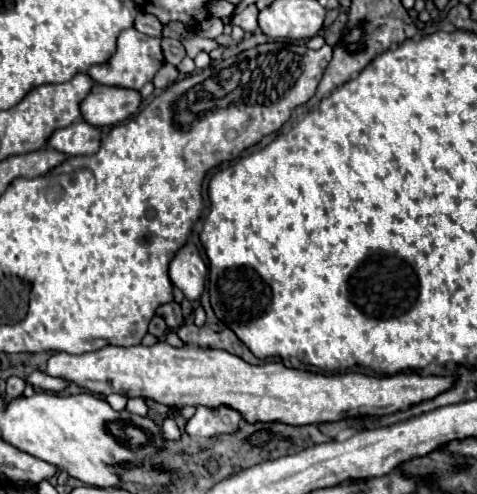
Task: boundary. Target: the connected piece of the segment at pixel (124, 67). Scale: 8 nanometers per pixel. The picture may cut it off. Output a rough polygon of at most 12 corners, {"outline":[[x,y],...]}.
{"outline":[[134,28],[116,54],[88,76],[104,86],[140,90],[162,68],[160,38]]}

